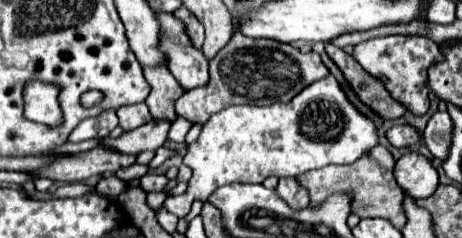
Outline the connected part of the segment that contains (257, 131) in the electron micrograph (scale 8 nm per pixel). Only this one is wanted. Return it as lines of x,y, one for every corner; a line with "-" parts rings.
333,76
309,84
287,104
271,106
229,106
213,114
197,142
189,144
183,163
192,169
189,190
183,196
169,196
165,208
183,218
193,200
207,200
213,190
233,182
259,184
267,176
295,178
303,172
329,164
353,164
377,144
375,126
359,114
345,98

